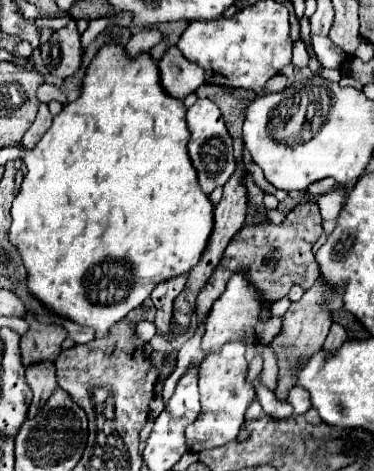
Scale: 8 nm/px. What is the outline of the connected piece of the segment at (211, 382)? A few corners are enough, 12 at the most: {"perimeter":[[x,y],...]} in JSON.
{"perimeter":[[244,345],[200,363],[198,419],[186,445],[198,453],[238,437],[254,399]]}

